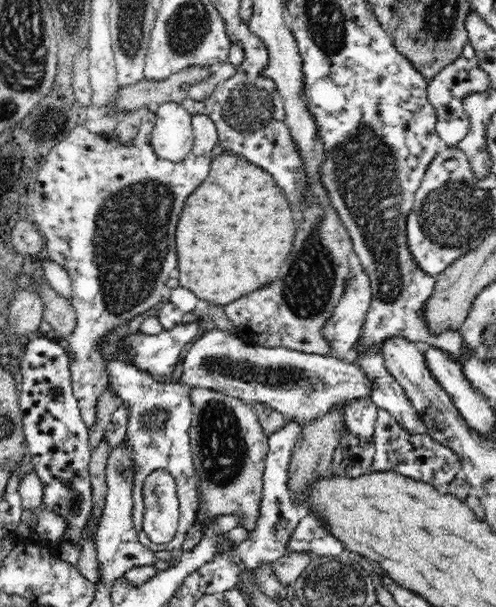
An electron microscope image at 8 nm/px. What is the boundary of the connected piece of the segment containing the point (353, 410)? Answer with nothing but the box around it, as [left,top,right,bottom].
[344,397,378,437]

